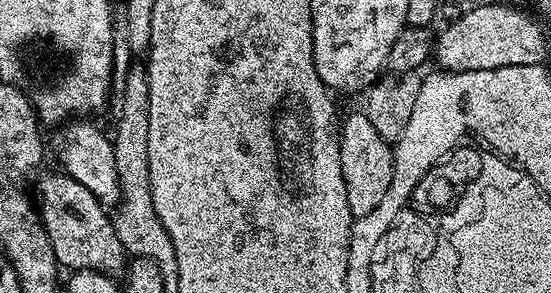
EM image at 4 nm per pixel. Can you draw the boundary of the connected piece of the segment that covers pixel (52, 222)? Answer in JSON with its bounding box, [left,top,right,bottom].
[35,169,127,277]

